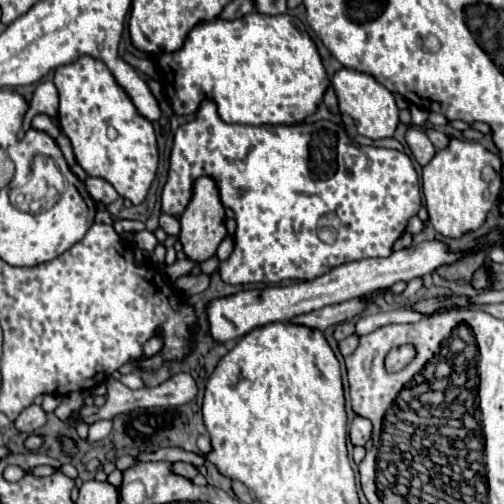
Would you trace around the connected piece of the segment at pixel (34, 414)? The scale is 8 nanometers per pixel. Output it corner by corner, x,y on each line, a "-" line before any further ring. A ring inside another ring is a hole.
29,405
21,415
15,419
15,427
23,433
35,433
39,427
45,425
45,411
39,405

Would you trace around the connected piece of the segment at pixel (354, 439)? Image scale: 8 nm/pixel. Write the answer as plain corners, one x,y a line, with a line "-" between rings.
355,417
349,427
349,439
353,445
365,445
371,437
371,423
363,417

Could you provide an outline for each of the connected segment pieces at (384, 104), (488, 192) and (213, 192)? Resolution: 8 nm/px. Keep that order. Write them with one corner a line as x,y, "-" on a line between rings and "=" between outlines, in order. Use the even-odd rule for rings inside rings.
341,69
331,79
337,99
339,99
339,111
345,121
345,125
353,125
359,135
369,139
385,139
393,137
397,125
399,125
399,109
395,105
393,95
379,85
371,75
353,71
353,69
=
451,139
445,151
437,151
431,163
423,167
421,183
425,195
425,207
429,213
429,223
433,229
449,239
459,239
469,231
479,229
491,207
497,203
501,181
485,183
481,171
485,165
491,165
497,173
501,169
501,161
495,153
487,151
483,145
463,139
=
201,177
195,181
191,203
187,205
187,209
179,221
181,221
179,241
183,245
183,253
187,255
187,259
191,259
195,263
203,263
203,261
215,257
215,251
217,251
219,243
225,239
227,231
225,231
225,209
219,201
217,187
211,179

